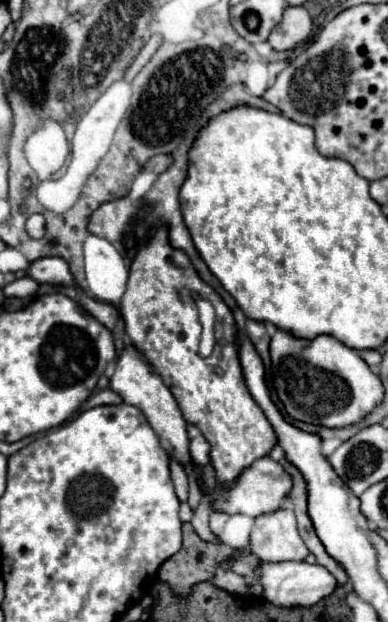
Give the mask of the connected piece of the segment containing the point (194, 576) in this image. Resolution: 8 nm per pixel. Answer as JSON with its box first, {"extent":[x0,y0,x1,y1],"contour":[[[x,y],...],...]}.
{"extent":[159,524,239,596],"contour":[[[183,524],[183,548],[173,554],[167,562],[163,562],[163,566],[159,568],[159,580],[165,582],[167,586],[171,586],[173,594],[179,594],[179,596],[187,596],[191,594],[193,586],[201,584],[201,582],[209,582],[213,580],[215,572],[217,572],[217,566],[221,562],[227,562],[229,558],[235,558],[239,556],[237,550],[229,548],[227,544],[211,544],[211,542],[203,542],[191,524]]]}

